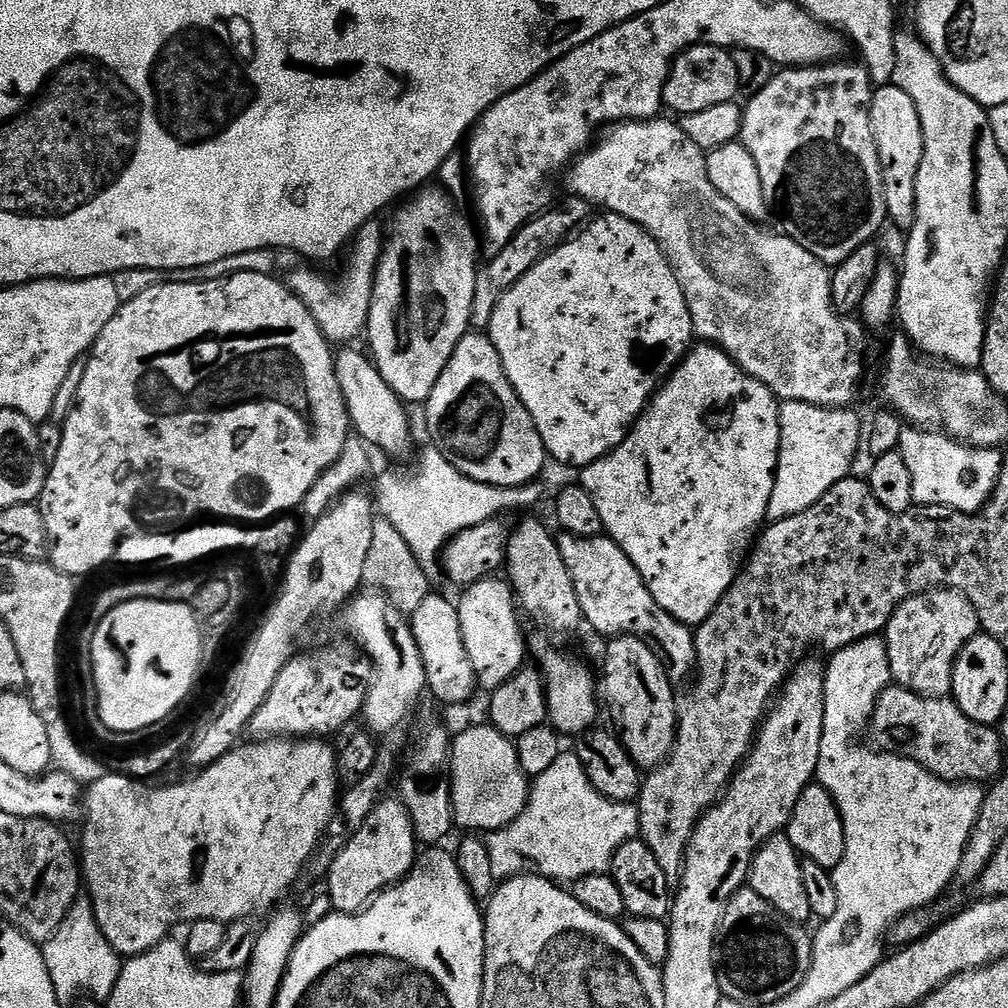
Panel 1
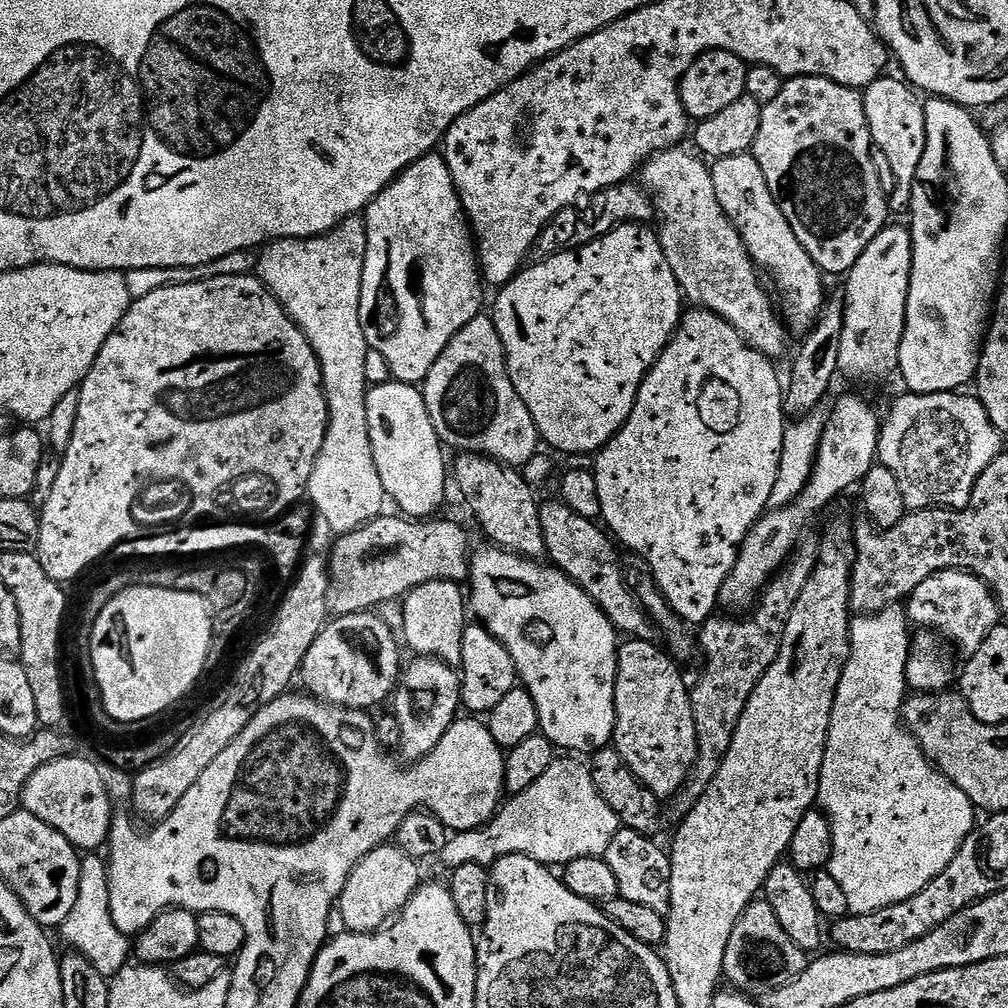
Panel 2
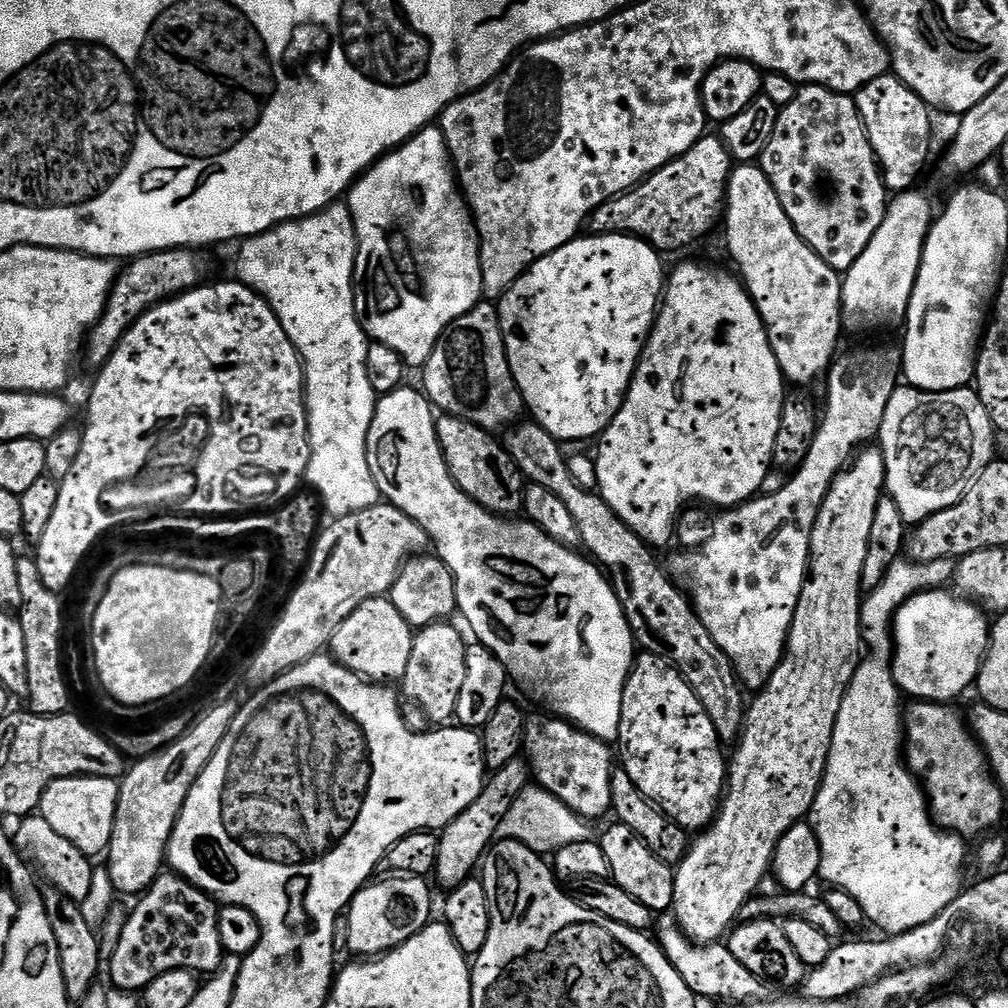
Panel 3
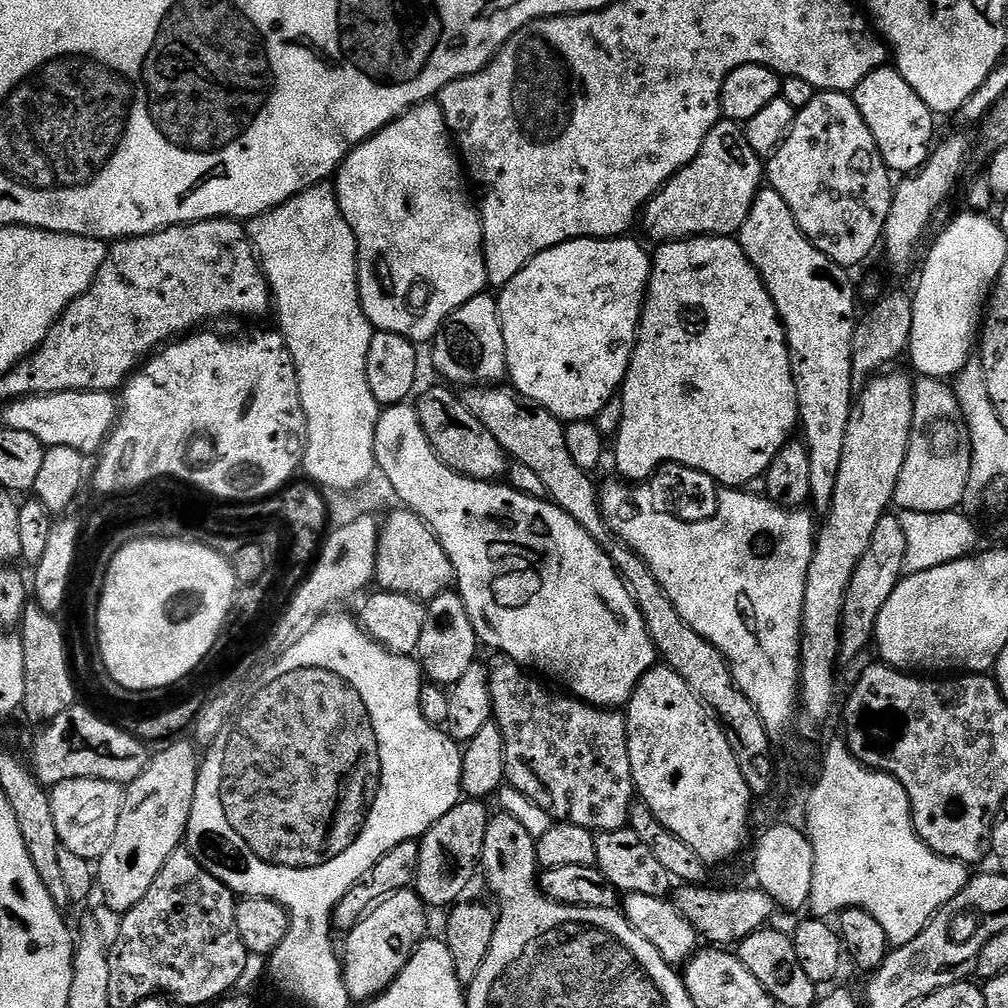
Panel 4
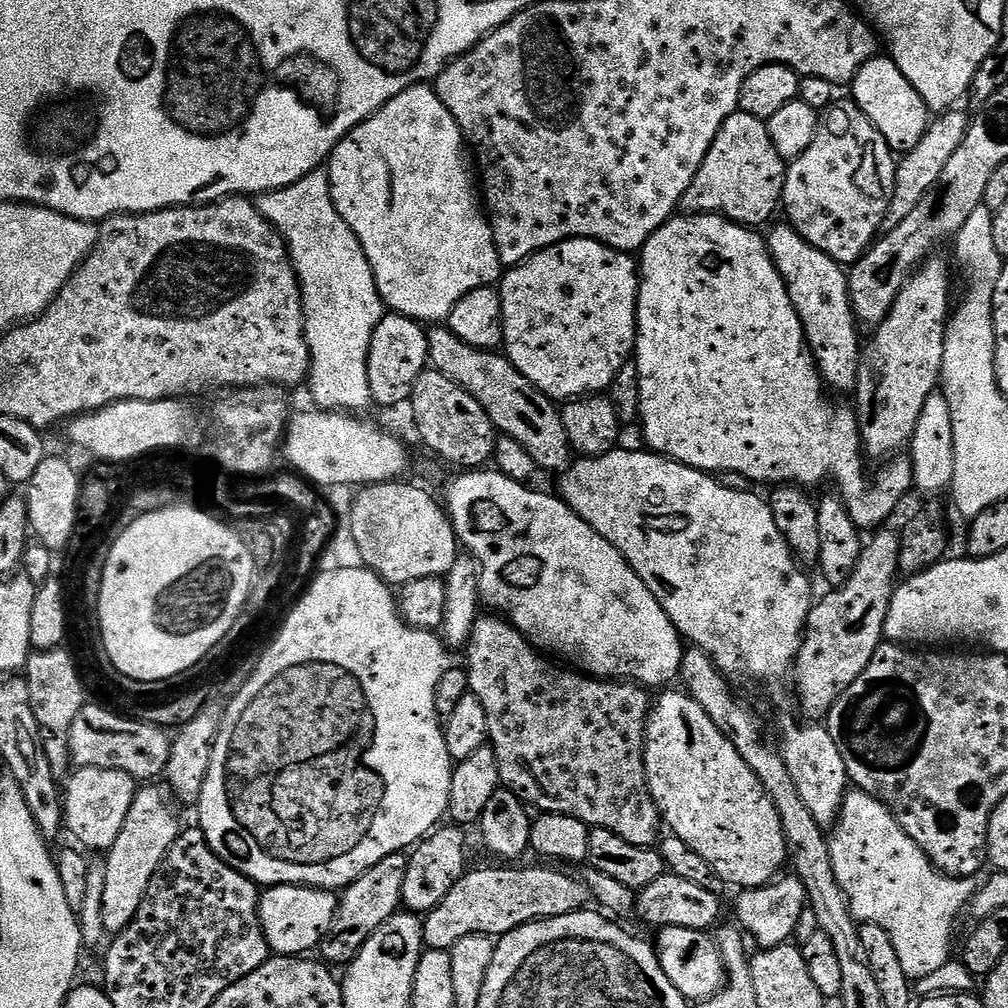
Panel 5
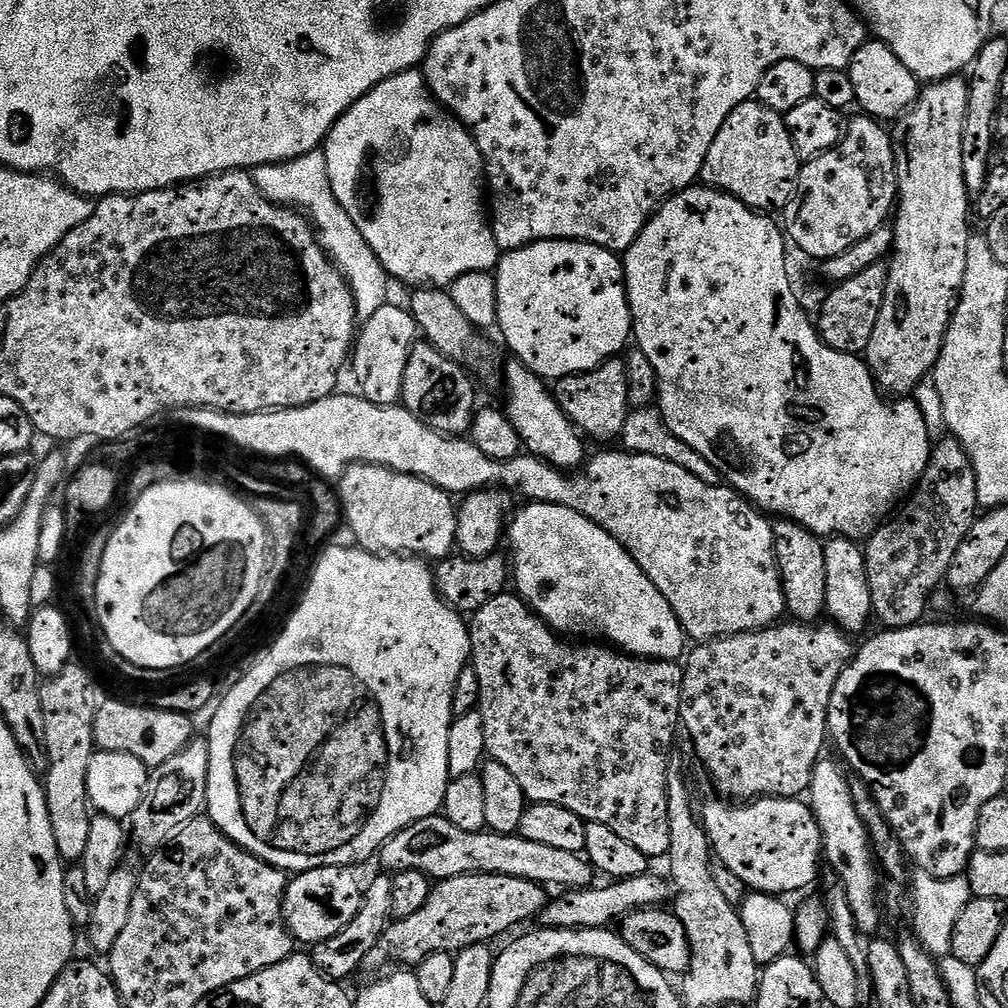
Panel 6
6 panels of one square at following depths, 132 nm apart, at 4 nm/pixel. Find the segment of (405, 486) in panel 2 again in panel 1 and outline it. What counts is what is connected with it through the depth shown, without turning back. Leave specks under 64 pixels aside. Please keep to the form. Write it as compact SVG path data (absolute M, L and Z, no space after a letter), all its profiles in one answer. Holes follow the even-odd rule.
M348 350L337 351L334 356L336 377L338 378L340 393L344 396L344 405L348 408L348 419L351 427L354 429L355 435L363 440L365 445L371 446L373 449L375 449L374 447L381 448L388 456L402 455L412 444L411 438L408 437L409 409L406 407L404 401L398 398L398 394L394 394L394 390L390 390L386 378L382 378L382 374L376 368L375 363L365 353L364 357L360 352L344 351Z

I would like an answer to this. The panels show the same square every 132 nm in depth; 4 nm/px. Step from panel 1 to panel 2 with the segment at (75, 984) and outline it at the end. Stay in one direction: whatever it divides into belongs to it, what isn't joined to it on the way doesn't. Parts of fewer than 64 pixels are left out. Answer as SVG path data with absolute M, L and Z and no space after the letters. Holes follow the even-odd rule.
M88 854L81 859L78 898L74 902L74 910L70 910L58 932L64 935L67 947L83 954L94 970L98 970L98 974L111 978L130 963L134 944L129 936L118 930L118 926L114 926L114 917L110 914L108 862L103 855Z

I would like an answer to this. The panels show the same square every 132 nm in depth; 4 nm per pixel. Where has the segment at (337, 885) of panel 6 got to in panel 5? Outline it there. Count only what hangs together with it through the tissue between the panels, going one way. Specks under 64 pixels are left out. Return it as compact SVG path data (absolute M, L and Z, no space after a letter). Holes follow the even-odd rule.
M273 884L260 894L260 925L269 953L278 956L304 956L319 949L336 917L338 896L326 888L309 888L307 884Z

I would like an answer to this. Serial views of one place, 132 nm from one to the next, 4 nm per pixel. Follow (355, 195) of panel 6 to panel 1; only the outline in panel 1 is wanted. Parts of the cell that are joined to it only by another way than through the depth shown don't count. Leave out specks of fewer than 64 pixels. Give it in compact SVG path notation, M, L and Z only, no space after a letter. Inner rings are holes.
M428 190L417 191L397 214L392 228L390 224L380 265L376 268L366 329L368 344L372 347L371 359L382 378L386 378L390 390L408 406L428 401L434 382L442 378L446 362L450 362L458 342L470 331L470 306L473 305L478 271L478 234L473 225L471 228L467 218L452 205L453 197L447 191L424 191Z

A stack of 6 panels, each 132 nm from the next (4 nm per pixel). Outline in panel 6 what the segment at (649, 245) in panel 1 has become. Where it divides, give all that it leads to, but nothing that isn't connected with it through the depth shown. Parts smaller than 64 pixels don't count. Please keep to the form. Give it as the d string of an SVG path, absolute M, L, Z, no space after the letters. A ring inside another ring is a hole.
M537 240L524 248L513 248L505 251L499 264L494 269L496 289L498 290L498 332L504 335L511 355L524 364L545 382L555 382L573 376L579 372L589 372L608 360L619 357L629 347L632 331L632 311L628 305L628 291L624 289L624 265L621 257L615 252L600 248L596 244L585 244L583 240Z

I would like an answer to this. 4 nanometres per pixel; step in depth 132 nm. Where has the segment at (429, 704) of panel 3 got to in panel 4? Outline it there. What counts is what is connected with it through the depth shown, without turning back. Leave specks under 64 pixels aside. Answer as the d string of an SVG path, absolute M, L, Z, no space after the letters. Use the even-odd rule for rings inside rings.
M449 590L438 594L427 605L427 609L426 626L422 626L422 638L418 642L415 655L423 675L431 683L451 686L458 682L458 678L462 678L462 674L466 674L466 670L470 670L472 664L477 663L476 631L470 622L470 614L466 614L466 606L459 591Z

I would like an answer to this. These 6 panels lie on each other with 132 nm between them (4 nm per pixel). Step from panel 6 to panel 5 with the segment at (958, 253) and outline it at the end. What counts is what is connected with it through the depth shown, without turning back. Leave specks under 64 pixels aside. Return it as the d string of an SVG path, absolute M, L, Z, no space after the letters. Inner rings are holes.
M933 254L904 283L898 298L894 298L890 314L880 323L879 328L871 333L872 341L863 345L854 389L854 411L860 427L862 452L868 460L870 458L880 462L899 453L896 451L911 441L914 426L918 426L918 414L922 414L922 406L926 406L926 398L930 398L930 394L937 391L942 370L945 329L950 320L948 303L951 300L952 276L948 273L948 264L939 254Z

